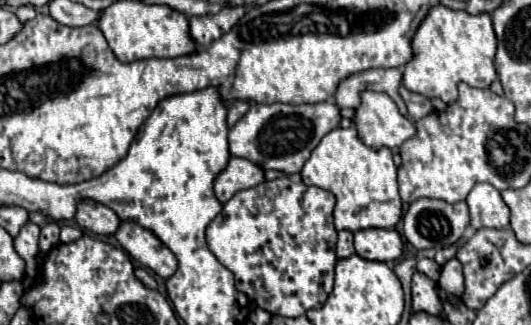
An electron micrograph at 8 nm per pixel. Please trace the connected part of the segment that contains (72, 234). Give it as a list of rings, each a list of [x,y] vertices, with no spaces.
[[[63,225],[60,230],[60,242],[61,243],[70,243],[76,241],[77,239],[83,236],[83,232],[74,226]]]

